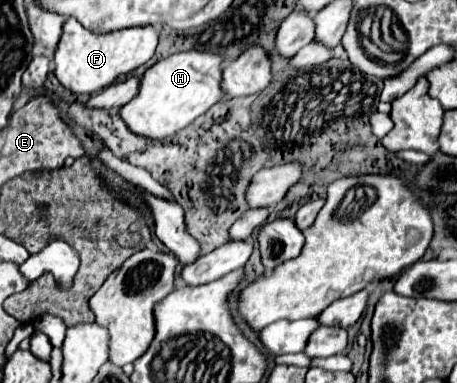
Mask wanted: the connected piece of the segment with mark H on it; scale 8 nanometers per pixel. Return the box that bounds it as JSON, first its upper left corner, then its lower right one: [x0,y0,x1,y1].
[121,51,221,139]

